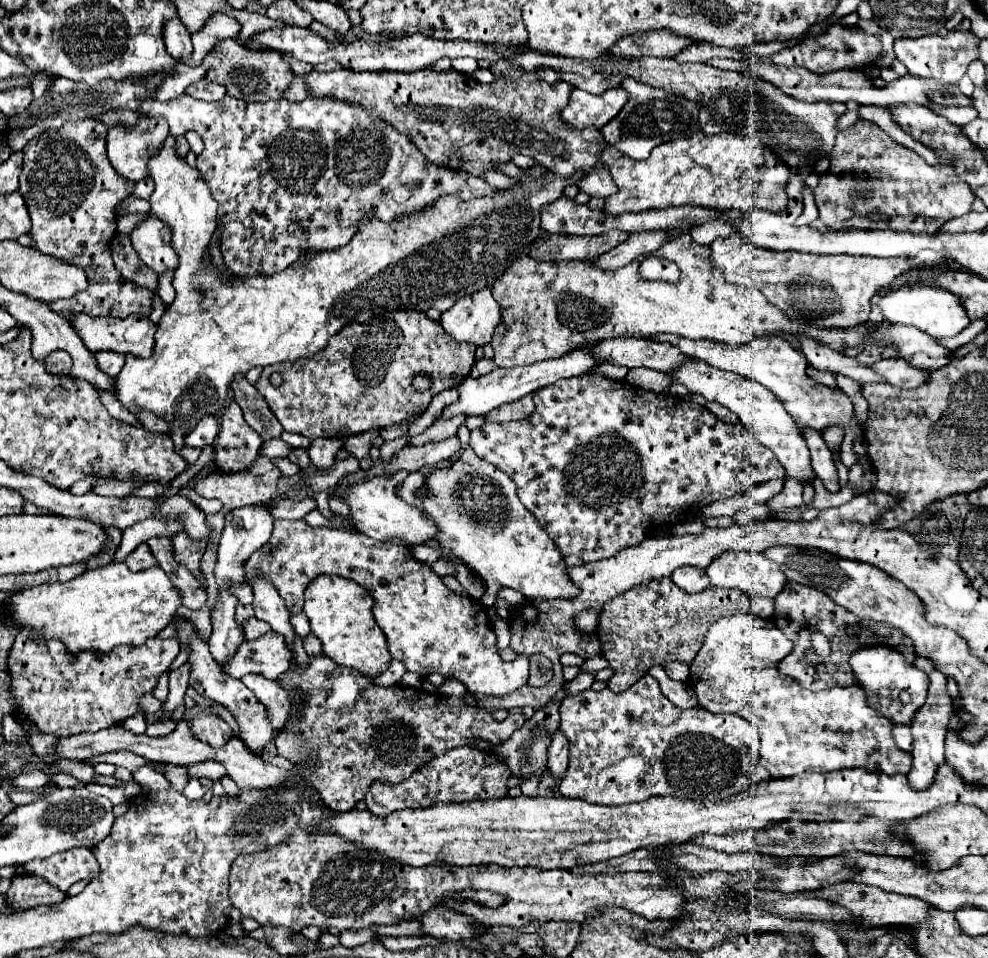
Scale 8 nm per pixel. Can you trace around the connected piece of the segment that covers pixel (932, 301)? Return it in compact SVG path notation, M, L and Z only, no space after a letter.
M924 284L902 286L884 296L874 296L874 304L878 304L882 308L884 318L888 318L890 322L916 326L936 338L956 336L972 322L956 294L952 294L950 290L944 290L944 288L932 288L932 286L924 286Z

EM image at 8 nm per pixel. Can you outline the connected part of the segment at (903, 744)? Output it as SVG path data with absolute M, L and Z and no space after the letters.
M897 724L895 725L892 731L893 739L896 744L897 748L905 752L911 752L913 750L913 738L911 734L911 724L909 725L902 725Z

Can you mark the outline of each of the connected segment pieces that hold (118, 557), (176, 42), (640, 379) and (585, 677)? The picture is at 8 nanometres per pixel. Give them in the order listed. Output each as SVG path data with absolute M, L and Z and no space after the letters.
M148 518L142 522L136 522L132 526L128 526L122 534L122 542L114 554L116 562L122 562L132 550L136 550L138 544L150 540L150 538L160 538L160 536L174 536L176 532L182 532L182 522L176 520L156 520L156 518Z
M170 18L164 22L162 34L164 34L166 52L174 60L188 60L188 56L192 54L192 42L190 42L188 28L184 28L184 24L180 24L180 20Z
M632 368L630 374L626 376L628 382L650 390L650 392L668 392L670 390L670 378L664 376L664 372L652 372L650 368Z
M580 672L572 682L566 682L564 688L570 690L570 694L576 694L576 692L582 692L582 690L588 690L596 680L596 674L594 672Z

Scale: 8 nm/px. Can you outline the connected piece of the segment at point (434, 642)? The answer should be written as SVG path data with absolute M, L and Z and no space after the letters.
M276 520L274 532L268 544L260 548L260 552L254 552L246 564L248 568L248 580L256 572L264 572L276 586L278 594L286 602L286 608L290 614L302 612L304 606L304 590L306 586L320 574L336 574L348 580L358 582L368 592L372 592L376 604L374 604L374 618L382 632L388 638L388 650L394 660L400 660L408 672L416 672L422 678L438 672L444 678L460 680L470 692L482 694L482 696L504 696L514 690L518 690L528 680L528 658L518 656L514 662L504 662L498 656L496 646L496 634L490 628L490 618L486 614L486 608L478 600L468 600L452 590L448 590L442 582L442 578L432 570L432 566L418 562L410 548L384 542L368 546L368 536L360 534L354 526L346 528L312 528L304 520Z

